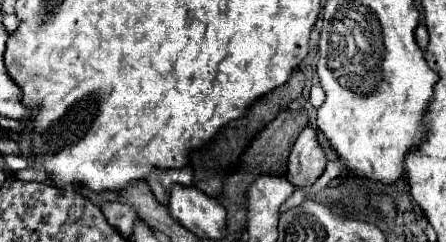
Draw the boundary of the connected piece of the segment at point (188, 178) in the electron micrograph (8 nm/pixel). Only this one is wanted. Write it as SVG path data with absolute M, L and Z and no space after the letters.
M190 167L168 169L168 171L154 169L148 183L150 183L150 189L154 193L154 199L160 205L168 205L168 197L170 197L170 191L174 185L184 185L184 187L192 185L192 169Z

